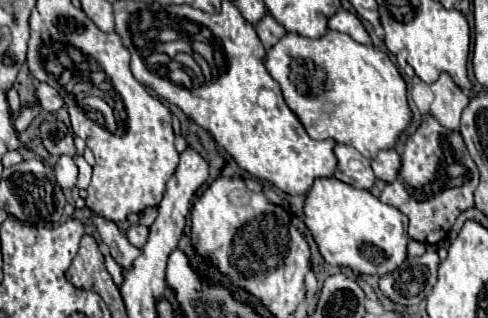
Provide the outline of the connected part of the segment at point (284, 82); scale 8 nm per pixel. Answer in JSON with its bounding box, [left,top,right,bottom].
[266,30,412,160]

